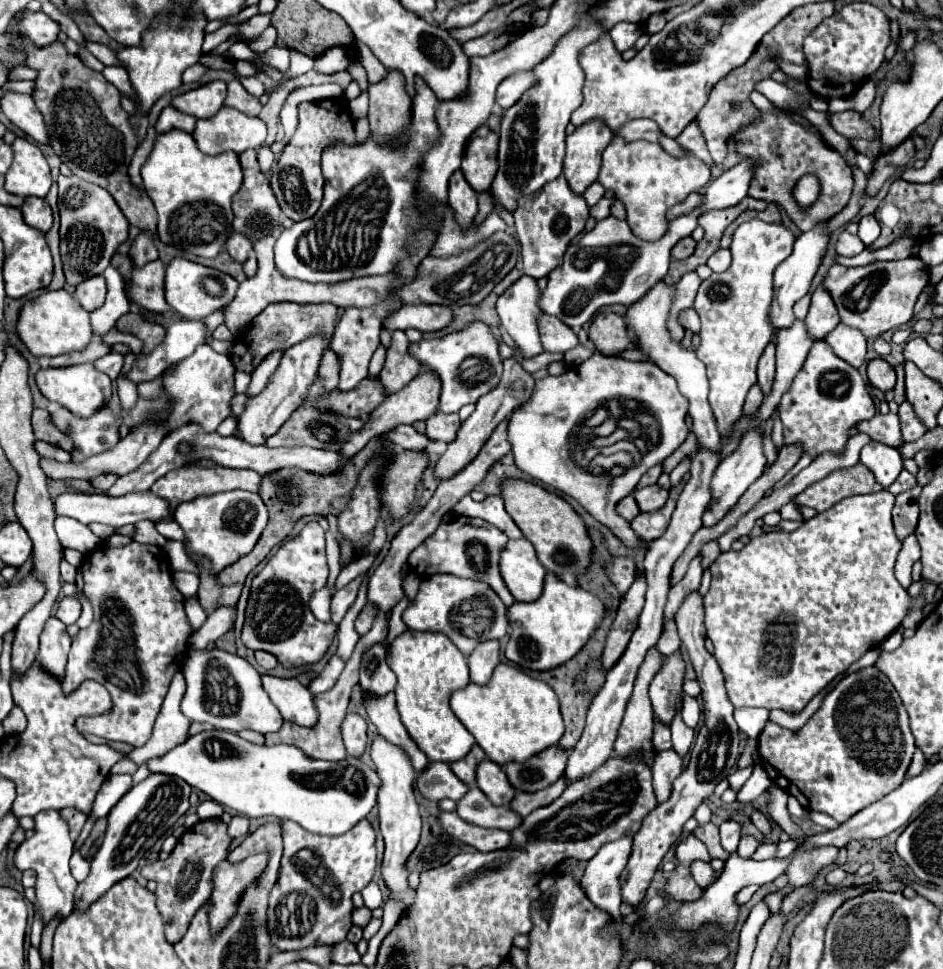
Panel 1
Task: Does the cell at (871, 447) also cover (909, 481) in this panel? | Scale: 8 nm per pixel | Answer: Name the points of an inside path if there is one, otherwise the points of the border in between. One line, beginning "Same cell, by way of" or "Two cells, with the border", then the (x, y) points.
Two cells, with the border (888, 488), (895, 482), (895, 479), (897, 479), (898, 474), (904, 469)

